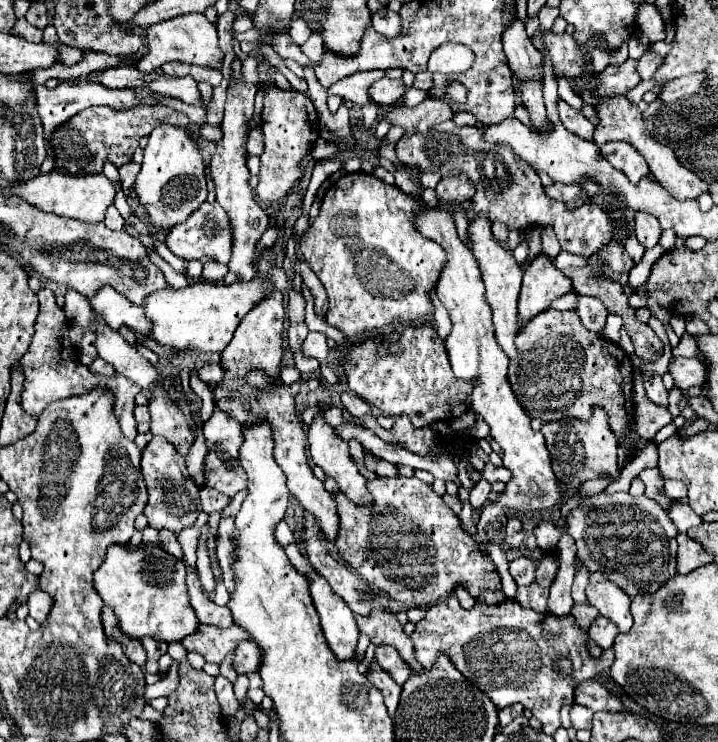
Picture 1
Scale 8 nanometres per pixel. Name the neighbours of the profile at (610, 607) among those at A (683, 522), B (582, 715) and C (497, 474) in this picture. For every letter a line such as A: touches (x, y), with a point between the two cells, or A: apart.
A: apart
B: apart
C: apart

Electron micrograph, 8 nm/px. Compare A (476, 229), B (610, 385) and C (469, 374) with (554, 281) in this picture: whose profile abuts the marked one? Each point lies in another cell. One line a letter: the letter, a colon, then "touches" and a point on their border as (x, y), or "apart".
A: touches (518, 298)
B: touches (534, 316)
C: apart

